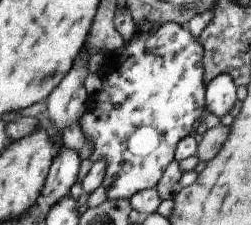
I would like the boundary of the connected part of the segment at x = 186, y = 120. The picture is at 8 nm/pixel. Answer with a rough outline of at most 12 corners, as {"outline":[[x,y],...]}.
{"outline":[[137,25],[79,121],[109,199],[155,188],[207,107],[204,44]]}

